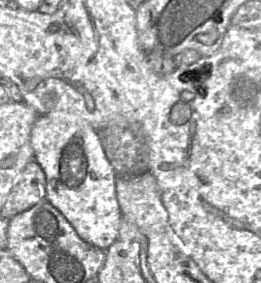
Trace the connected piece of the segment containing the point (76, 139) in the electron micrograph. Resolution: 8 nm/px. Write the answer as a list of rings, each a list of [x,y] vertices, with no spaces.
[[[38,116],[30,143],[34,160],[46,177],[46,201],[71,223],[79,237],[107,250],[117,239],[122,213],[116,196],[116,173],[109,163],[98,132],[87,123],[61,123]]]

